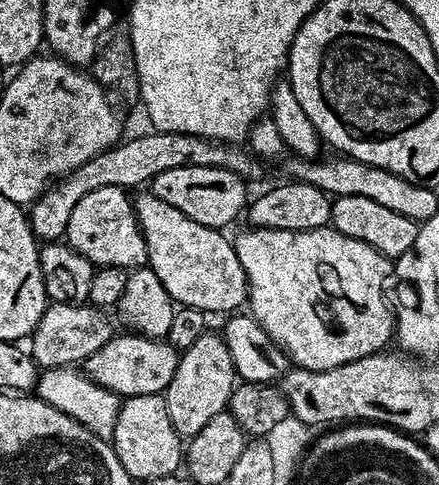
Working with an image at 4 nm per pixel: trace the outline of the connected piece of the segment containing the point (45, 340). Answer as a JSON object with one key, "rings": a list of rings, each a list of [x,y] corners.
{"rings":[[[53,304],[42,314],[38,326],[31,334],[30,353],[41,369],[67,368],[83,365],[94,350],[106,346],[114,334],[112,320],[107,311],[93,308],[91,304]]]}

